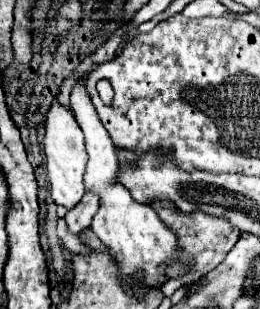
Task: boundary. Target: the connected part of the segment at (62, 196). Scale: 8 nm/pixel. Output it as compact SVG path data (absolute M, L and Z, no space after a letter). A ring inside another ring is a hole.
M58 99L52 101L46 113L46 133L44 133L44 153L46 153L46 167L48 167L48 181L50 181L50 195L56 203L72 209L84 195L84 167L88 155L84 151L84 133L78 127L72 111L64 107Z

